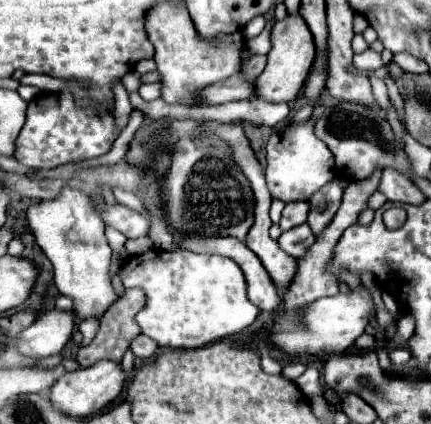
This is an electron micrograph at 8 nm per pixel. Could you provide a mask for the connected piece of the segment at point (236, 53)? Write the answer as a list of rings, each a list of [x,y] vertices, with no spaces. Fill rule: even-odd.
[[[160,2],[146,14],[146,32],[154,44],[154,62],[162,76],[162,98],[170,104],[192,106],[198,102],[198,94],[212,82],[234,76],[240,70],[240,54],[246,46],[242,32],[216,36],[212,40],[202,40],[194,22],[182,2]]]

